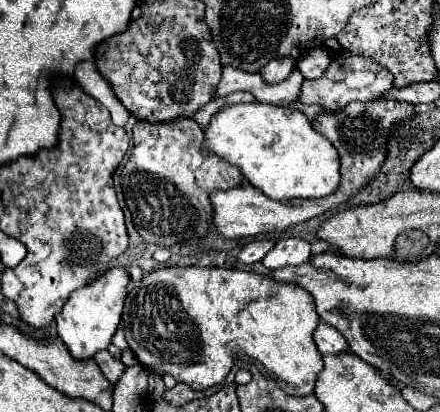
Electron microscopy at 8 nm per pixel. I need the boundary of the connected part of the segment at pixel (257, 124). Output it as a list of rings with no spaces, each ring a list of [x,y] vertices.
[[[261,102],[227,106],[211,118],[205,130],[205,148],[213,150],[217,156],[237,166],[241,174],[271,200],[323,198],[337,192],[341,186],[341,172],[339,172],[341,164],[333,144],[313,128],[311,120],[303,112],[291,106],[275,106]]]

